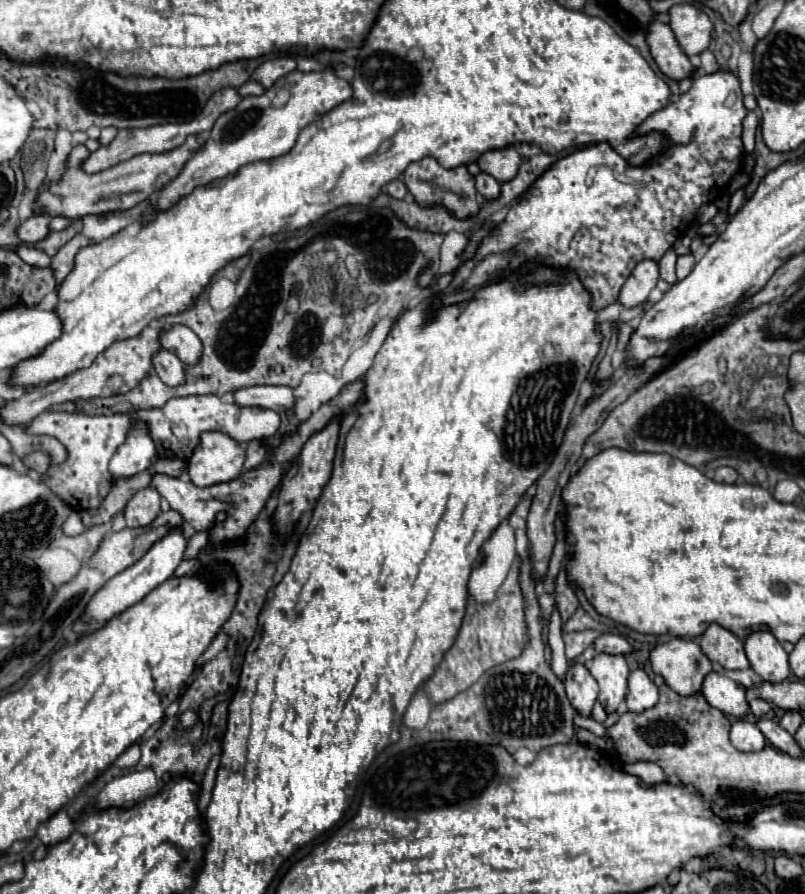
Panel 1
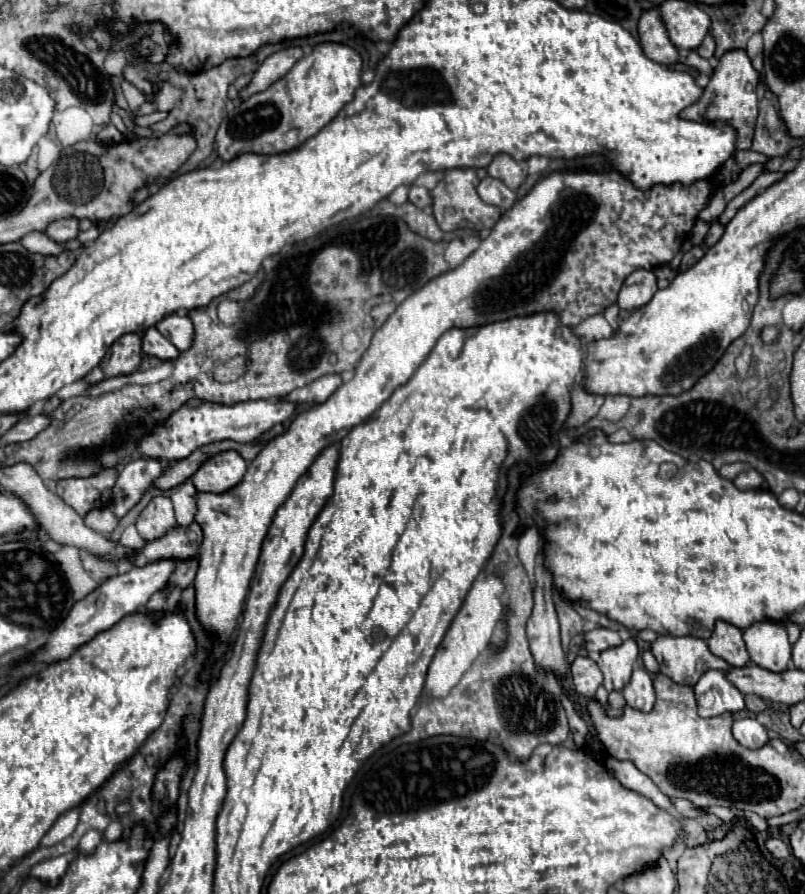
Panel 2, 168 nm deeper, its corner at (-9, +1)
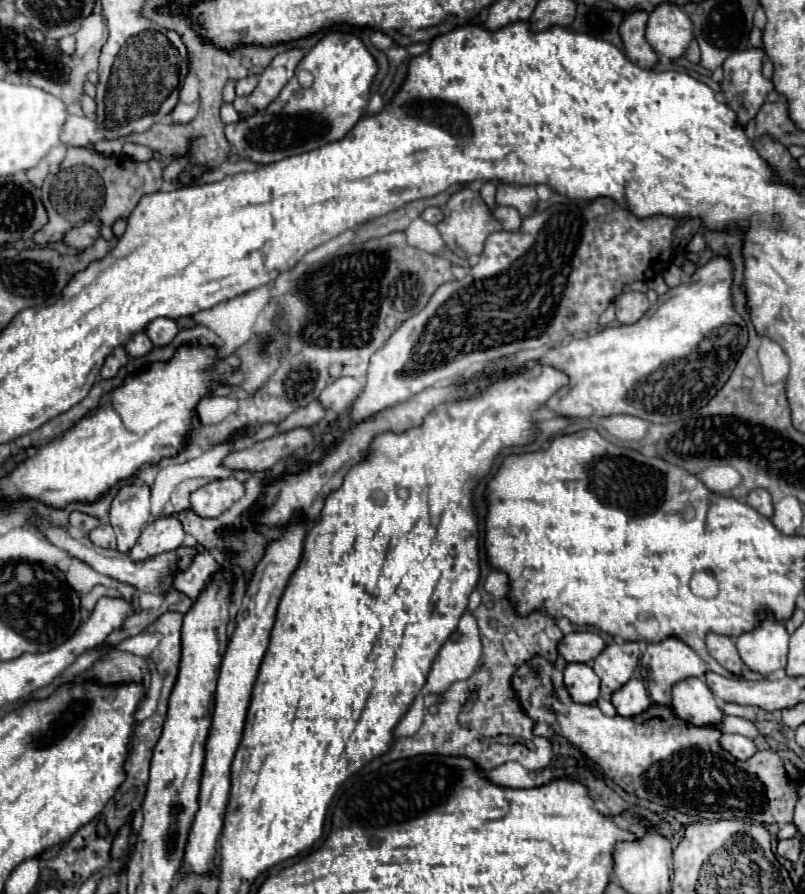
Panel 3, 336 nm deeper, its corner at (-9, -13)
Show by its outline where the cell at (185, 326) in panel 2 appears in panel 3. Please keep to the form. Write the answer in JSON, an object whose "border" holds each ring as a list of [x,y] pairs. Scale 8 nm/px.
{"border":[[[155,319],[155,321],[151,321],[147,325],[145,333],[153,341],[155,347],[165,347],[177,337],[179,327],[177,327],[177,323],[173,319]]]}

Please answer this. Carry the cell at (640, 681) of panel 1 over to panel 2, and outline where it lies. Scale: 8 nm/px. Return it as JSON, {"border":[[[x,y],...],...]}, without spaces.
{"border":[[[633,669],[631,681],[621,689],[625,701],[629,707],[639,711],[651,711],[651,705],[655,703],[655,691],[651,677],[645,669]]]}

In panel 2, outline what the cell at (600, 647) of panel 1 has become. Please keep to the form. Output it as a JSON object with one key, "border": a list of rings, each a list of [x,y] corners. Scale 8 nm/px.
{"border":[[[595,627],[591,631],[585,633],[585,649],[587,651],[605,651],[609,647],[617,647],[621,645],[621,637],[617,631],[611,631],[611,629],[605,629],[605,627]]]}

